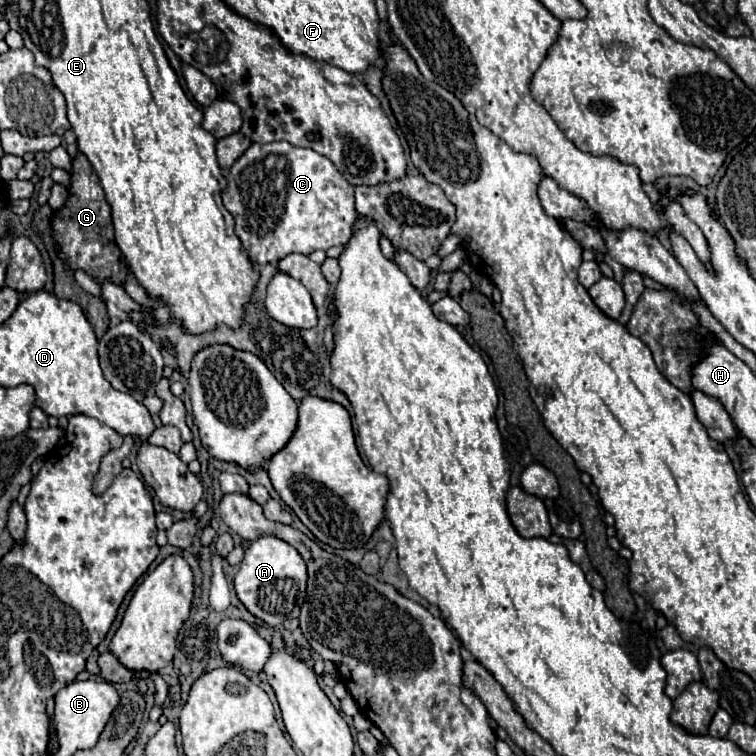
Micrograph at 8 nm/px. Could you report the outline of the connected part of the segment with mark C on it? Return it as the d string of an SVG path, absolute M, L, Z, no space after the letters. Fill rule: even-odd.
M289 142L251 144L251 146L241 154L241 158L231 166L231 170L229 170L229 174L227 174L227 188L223 190L221 198L223 198L223 206L225 206L225 208L231 212L231 216L235 218L235 232L237 232L237 236L239 236L239 240L241 240L243 252L251 258L253 264L273 264L273 266L277 266L279 260L283 260L287 254L293 254L293 252L309 256L309 254L315 252L315 250L327 250L327 248L331 248L331 246L343 246L343 244L349 242L349 238L351 238L351 234L353 234L353 224L355 224L357 218L359 218L359 214L357 214L357 210L355 210L355 204L353 204L353 186L337 172L337 168L333 166L333 162L331 162L329 158L325 158L325 156L321 156L321 154L317 154L317 152L313 152L311 148L297 148L297 146L289 144Z

